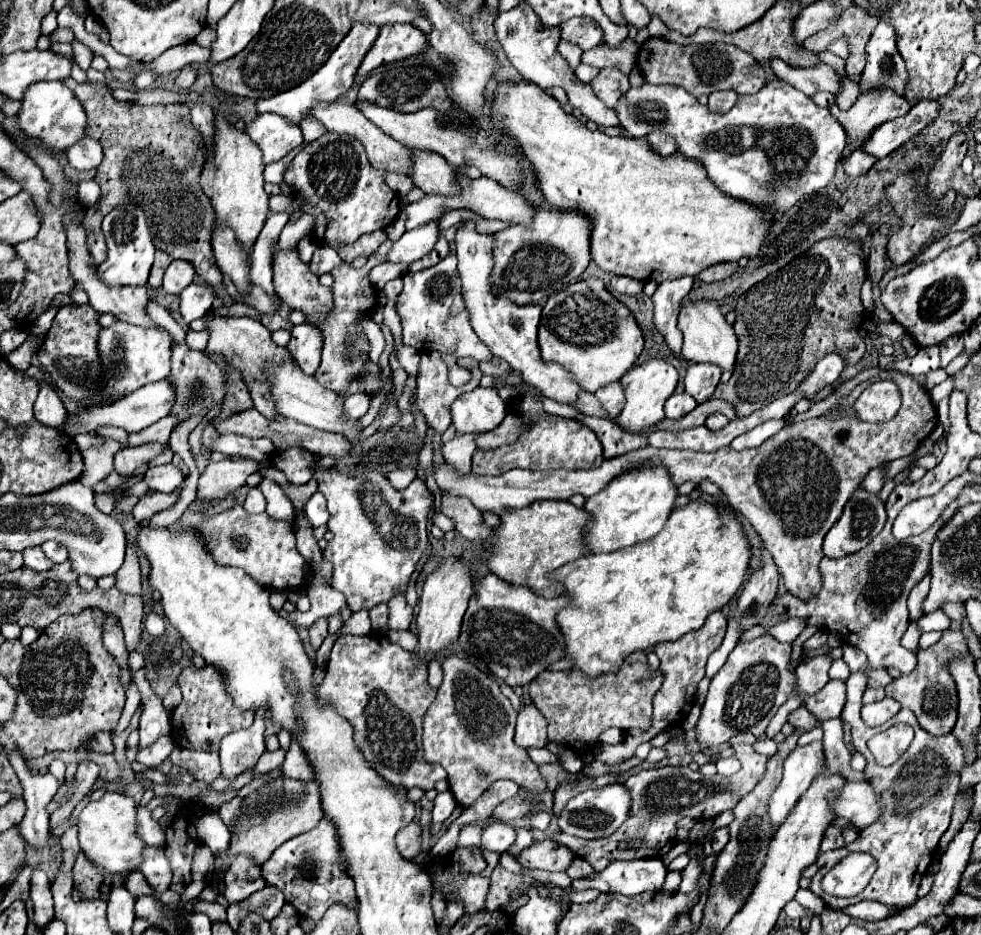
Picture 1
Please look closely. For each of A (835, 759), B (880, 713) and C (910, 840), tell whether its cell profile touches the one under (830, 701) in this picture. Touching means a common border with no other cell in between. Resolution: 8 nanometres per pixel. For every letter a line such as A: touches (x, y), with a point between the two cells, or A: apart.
A: touches (829, 719)
B: apart
C: touches (846, 699)

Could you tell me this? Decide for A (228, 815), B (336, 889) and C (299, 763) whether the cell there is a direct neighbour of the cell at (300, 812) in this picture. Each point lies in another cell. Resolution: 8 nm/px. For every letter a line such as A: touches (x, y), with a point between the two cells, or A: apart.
A: touches (238, 814)
B: touches (290, 839)
C: touches (296, 778)

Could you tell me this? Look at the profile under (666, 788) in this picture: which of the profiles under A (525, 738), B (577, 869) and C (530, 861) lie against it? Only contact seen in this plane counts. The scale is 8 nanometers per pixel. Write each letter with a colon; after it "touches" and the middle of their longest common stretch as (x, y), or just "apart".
A: apart
B: touches (586, 861)
C: touches (563, 845)

